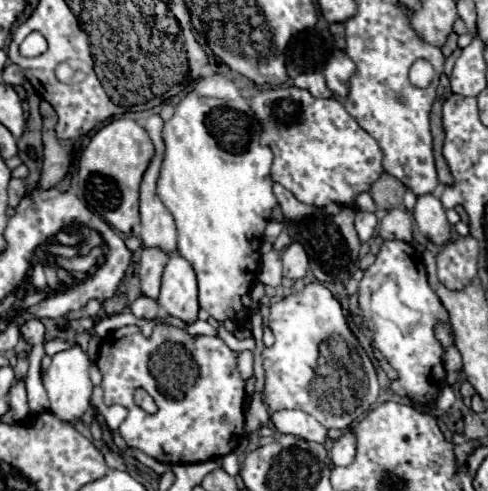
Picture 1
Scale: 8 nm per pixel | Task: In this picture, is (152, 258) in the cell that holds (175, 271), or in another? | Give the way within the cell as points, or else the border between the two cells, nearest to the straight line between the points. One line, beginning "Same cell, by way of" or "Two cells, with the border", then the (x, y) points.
Two cells, with the border (158, 301), (161, 285), (163, 282), (163, 271), (167, 266), (168, 256)

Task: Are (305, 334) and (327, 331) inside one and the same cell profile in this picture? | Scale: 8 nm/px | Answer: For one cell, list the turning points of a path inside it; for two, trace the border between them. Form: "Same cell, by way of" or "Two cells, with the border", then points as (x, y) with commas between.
Same cell, by way of (316, 333)

